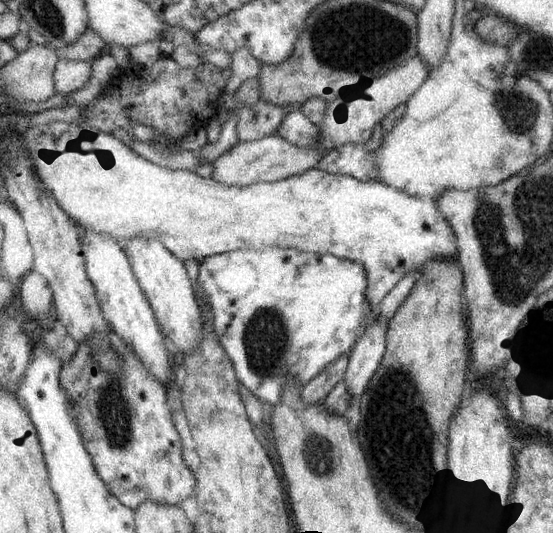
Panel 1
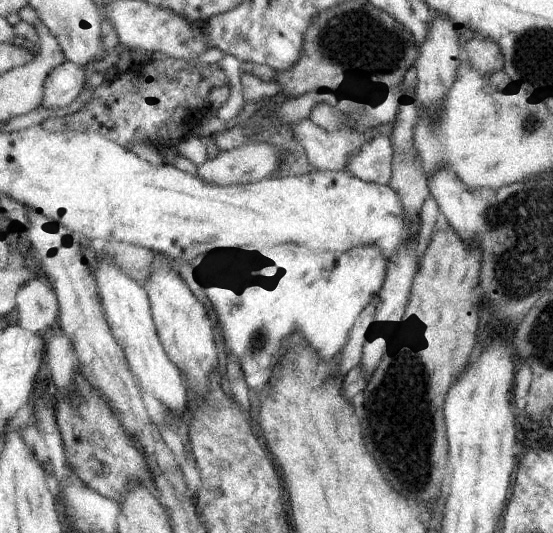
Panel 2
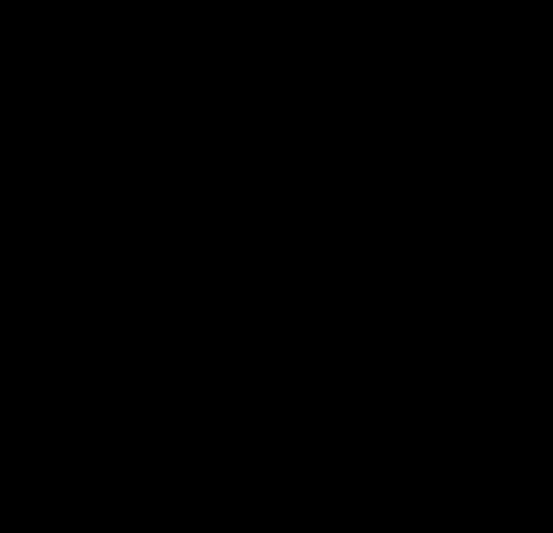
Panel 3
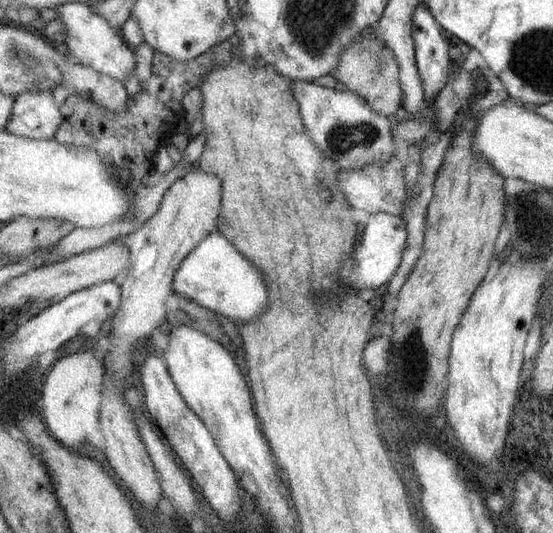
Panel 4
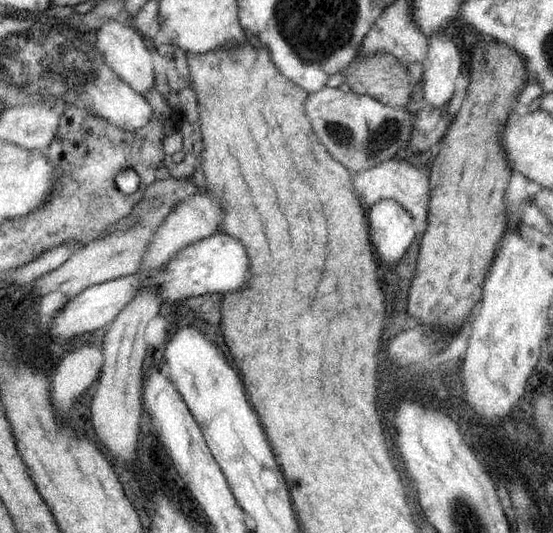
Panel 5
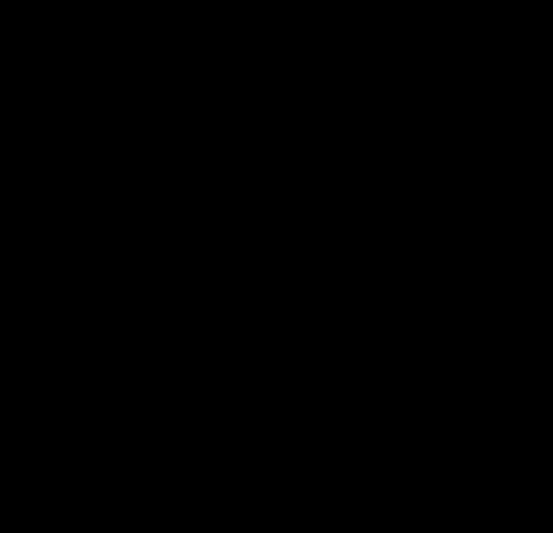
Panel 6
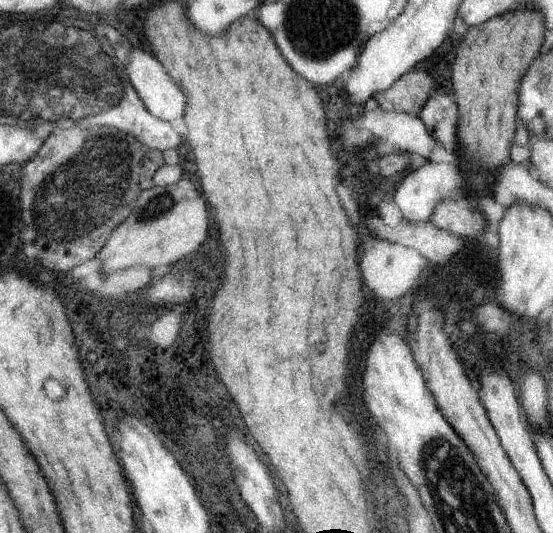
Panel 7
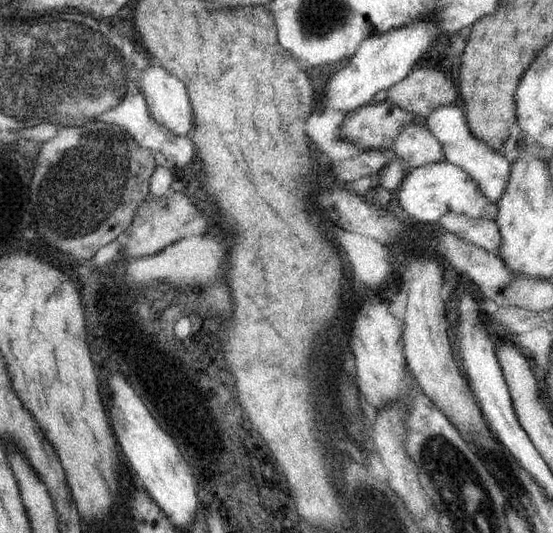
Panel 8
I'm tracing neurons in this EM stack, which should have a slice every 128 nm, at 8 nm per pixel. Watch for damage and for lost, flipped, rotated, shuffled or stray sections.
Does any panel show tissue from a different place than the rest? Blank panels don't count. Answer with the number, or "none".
none

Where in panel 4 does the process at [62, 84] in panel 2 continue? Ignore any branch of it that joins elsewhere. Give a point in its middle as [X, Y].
[36, 116]

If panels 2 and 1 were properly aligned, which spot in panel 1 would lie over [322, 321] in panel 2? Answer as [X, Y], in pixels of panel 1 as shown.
[319, 319]

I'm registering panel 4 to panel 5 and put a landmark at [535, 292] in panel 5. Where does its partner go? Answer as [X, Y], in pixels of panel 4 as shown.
[526, 292]

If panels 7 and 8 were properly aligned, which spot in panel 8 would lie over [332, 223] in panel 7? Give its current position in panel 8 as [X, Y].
[326, 225]

